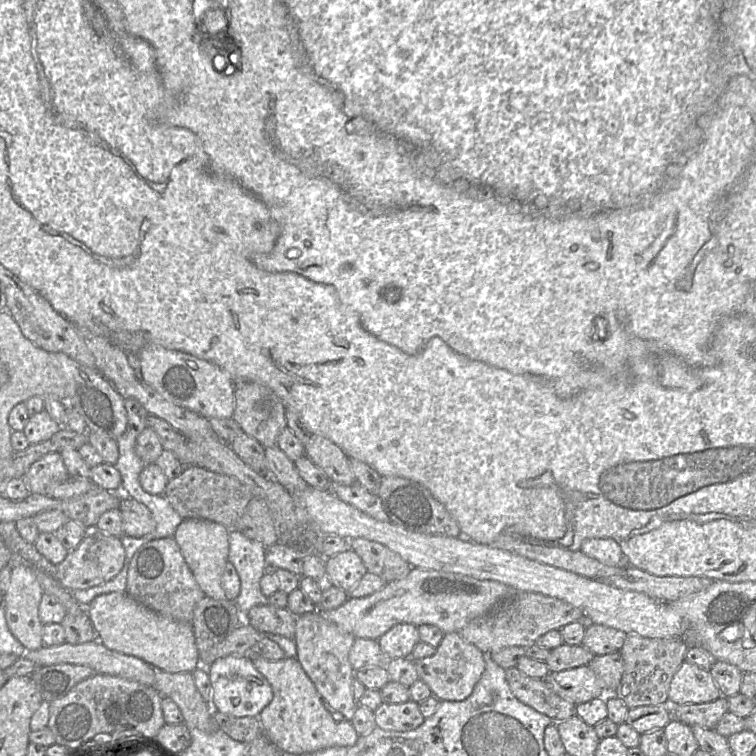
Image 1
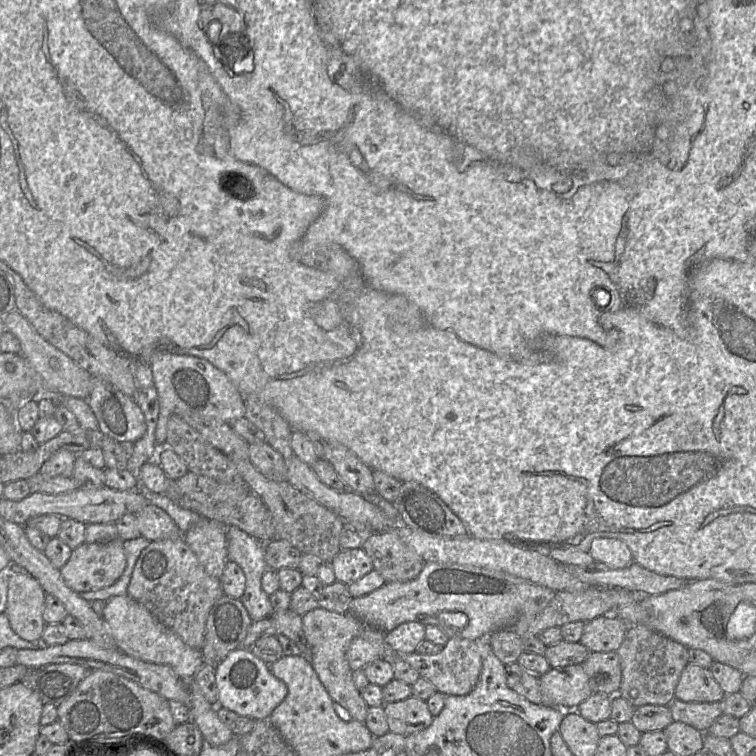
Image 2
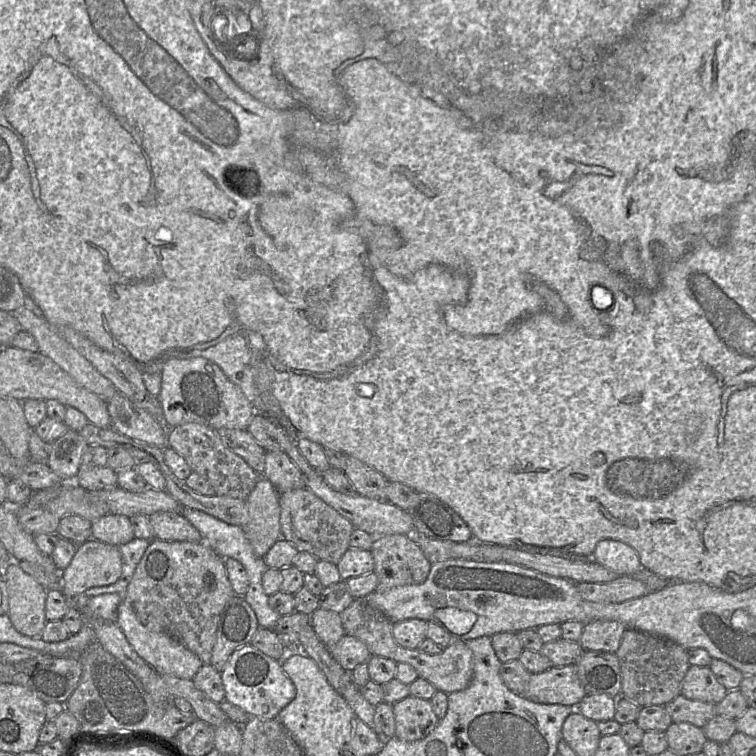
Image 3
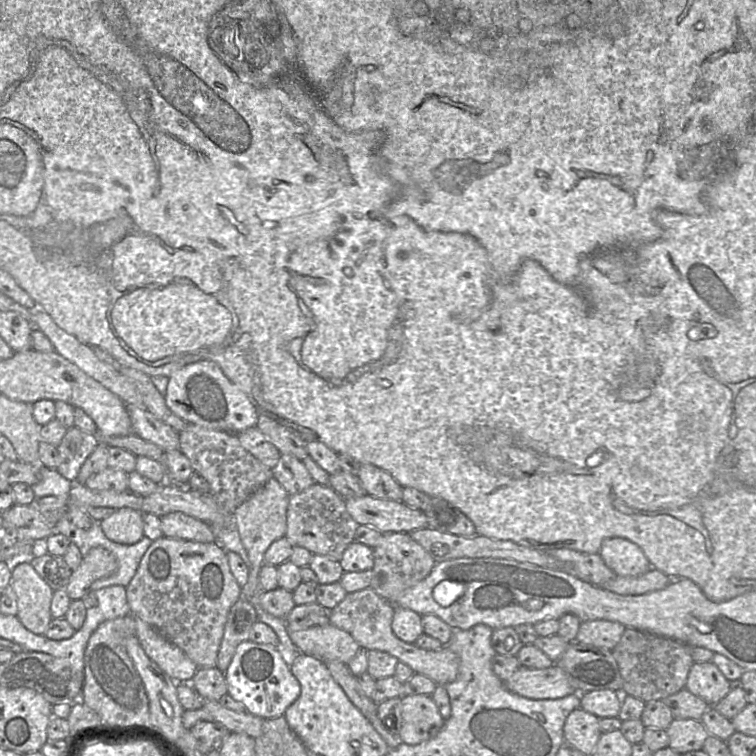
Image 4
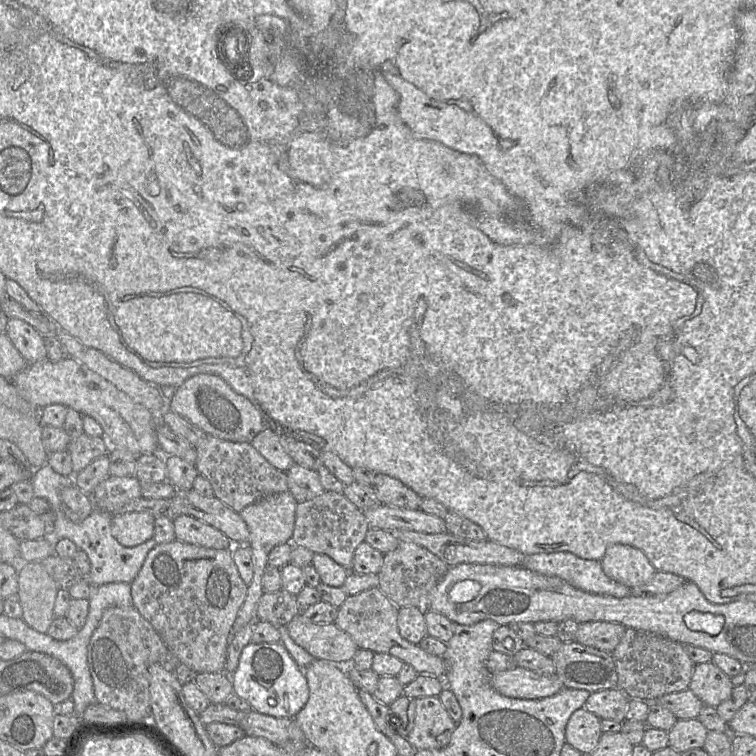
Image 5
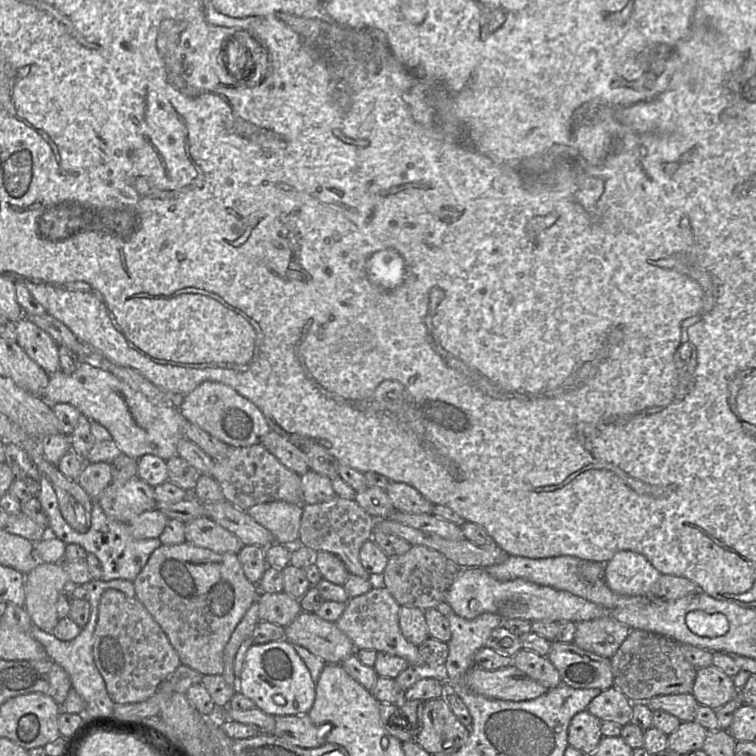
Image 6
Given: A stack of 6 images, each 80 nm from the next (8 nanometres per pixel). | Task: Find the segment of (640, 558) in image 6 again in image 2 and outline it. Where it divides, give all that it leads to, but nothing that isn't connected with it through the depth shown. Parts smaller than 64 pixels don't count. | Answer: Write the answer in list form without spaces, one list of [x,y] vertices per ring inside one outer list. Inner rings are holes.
[[[595,538],[591,542],[589,554],[596,564],[603,564],[612,569],[625,568],[634,563],[628,546],[616,538]]]

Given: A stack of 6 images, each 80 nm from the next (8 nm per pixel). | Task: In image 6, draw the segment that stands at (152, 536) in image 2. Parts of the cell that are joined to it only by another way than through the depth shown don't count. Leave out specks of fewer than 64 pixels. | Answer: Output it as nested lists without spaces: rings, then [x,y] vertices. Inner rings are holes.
[[[207,517],[184,523],[185,543],[211,550],[215,553],[238,554],[243,543],[231,532]]]

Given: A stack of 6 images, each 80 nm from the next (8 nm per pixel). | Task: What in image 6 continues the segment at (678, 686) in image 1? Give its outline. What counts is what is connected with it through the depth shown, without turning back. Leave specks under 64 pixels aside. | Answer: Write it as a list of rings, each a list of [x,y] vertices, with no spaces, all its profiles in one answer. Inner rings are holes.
[[[712,664],[697,669],[691,693],[699,705],[717,710],[738,695],[739,689],[734,685],[732,677]]]

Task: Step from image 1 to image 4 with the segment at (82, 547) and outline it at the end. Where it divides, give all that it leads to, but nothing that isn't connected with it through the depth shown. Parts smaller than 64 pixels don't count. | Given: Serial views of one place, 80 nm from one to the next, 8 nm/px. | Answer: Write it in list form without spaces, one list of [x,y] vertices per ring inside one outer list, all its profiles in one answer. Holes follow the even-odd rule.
[[[100,547],[92,548],[73,571],[65,592],[71,601],[82,600],[95,581],[110,577],[117,568],[117,559],[111,552]]]

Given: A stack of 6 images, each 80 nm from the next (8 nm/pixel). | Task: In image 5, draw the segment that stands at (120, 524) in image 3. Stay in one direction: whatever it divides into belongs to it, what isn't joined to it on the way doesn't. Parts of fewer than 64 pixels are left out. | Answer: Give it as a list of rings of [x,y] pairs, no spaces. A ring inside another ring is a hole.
[[[127,512],[111,520],[111,534],[125,547],[138,546],[153,539],[155,516],[144,512]]]

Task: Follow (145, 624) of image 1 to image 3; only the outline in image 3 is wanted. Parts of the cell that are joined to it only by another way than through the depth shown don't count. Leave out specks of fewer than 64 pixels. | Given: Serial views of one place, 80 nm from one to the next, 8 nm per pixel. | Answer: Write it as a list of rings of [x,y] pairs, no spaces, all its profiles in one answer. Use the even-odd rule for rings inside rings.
[[[125,600],[118,606],[115,623],[123,631],[127,641],[137,654],[158,674],[168,674],[180,679],[192,680],[203,666],[203,662],[196,654],[164,631],[159,624],[143,624],[133,606]]]

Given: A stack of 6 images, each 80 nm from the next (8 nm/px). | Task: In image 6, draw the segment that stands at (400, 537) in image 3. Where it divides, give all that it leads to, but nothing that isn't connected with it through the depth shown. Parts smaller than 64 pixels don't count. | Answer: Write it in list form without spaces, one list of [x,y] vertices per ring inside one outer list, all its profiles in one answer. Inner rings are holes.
[[[412,545],[406,553],[389,557],[378,583],[388,590],[400,606],[426,611],[446,603],[449,588],[461,570],[462,567],[439,551],[424,545]]]

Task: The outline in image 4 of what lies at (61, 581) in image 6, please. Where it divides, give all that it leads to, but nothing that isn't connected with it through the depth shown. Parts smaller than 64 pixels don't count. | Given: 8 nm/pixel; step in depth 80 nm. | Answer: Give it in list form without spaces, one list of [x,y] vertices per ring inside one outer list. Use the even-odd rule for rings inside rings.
[[[28,560],[12,563],[10,586],[17,597],[17,618],[30,632],[44,635],[52,620],[50,607],[54,591]]]

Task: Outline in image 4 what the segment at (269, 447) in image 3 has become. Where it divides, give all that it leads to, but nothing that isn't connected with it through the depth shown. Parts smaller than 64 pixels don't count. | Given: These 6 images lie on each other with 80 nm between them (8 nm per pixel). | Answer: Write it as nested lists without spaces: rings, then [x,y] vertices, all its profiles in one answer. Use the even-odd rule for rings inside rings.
[[[259,413],[256,427],[280,451],[303,460],[308,457],[307,442],[265,414]]]

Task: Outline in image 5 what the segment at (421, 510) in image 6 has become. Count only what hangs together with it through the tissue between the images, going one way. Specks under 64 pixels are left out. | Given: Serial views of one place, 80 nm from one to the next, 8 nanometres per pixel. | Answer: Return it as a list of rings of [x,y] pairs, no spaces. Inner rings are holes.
[[[376,473],[372,487],[382,504],[409,510],[420,509],[422,497],[396,478]]]

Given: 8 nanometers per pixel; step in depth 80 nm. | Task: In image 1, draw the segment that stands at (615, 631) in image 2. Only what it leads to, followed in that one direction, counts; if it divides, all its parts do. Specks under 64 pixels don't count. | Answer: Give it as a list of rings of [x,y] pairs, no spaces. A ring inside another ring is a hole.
[[[586,623],[582,645],[594,656],[619,652],[627,634],[601,624]]]

